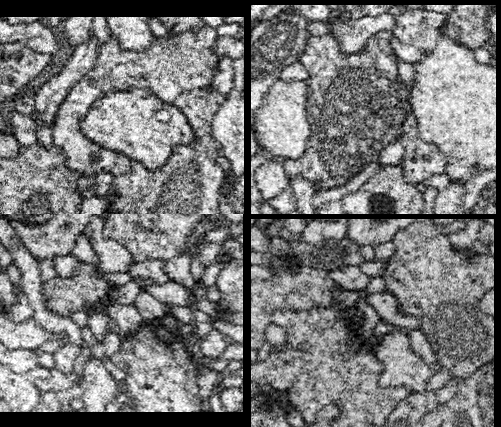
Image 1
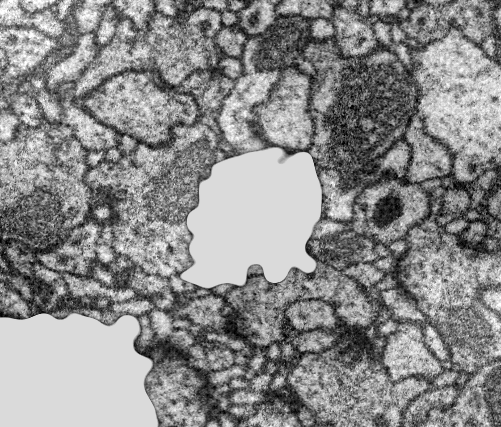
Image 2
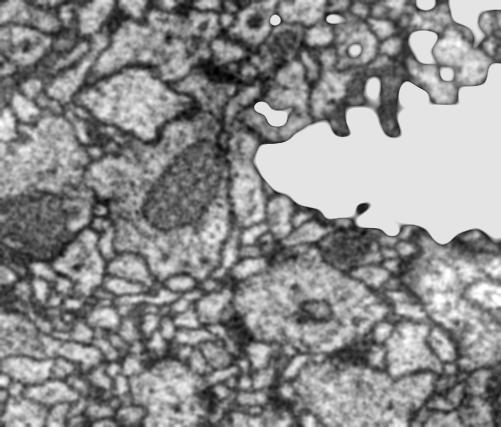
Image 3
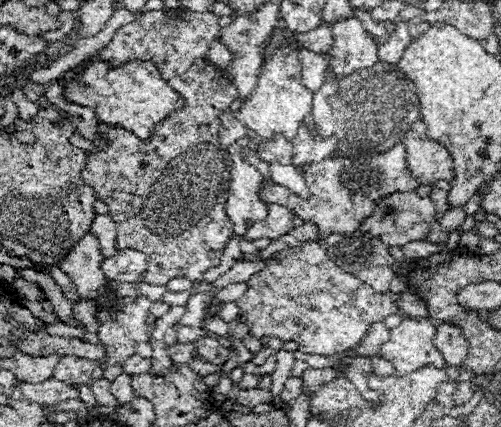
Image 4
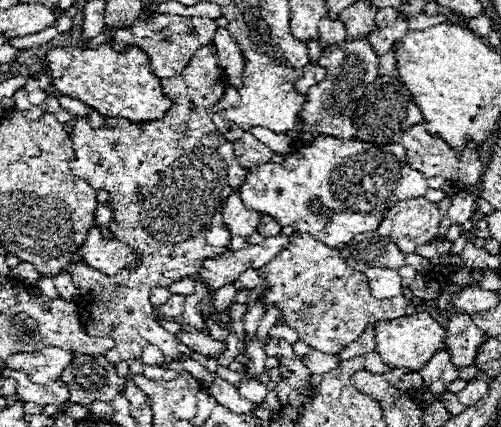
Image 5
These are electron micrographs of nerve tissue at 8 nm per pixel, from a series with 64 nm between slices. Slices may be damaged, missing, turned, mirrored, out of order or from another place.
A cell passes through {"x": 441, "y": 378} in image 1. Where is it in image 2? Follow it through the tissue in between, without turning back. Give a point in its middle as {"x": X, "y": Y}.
{"x": 450, "y": 376}

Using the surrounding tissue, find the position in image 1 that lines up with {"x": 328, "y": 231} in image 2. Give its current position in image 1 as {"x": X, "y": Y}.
{"x": 320, "y": 236}

